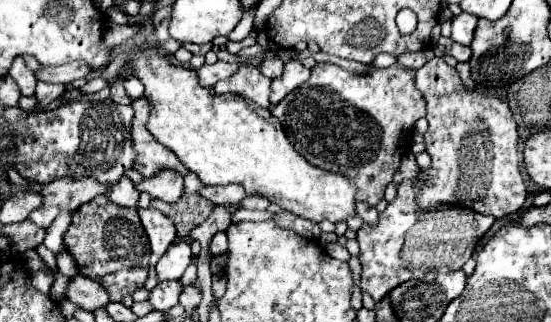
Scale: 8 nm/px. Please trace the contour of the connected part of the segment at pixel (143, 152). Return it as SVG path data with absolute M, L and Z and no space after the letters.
M139 97L131 101L131 107L135 111L133 123L131 123L131 141L133 149L137 151L133 169L139 171L143 177L155 175L159 169L175 169L181 175L187 173L187 167L175 157L175 153L163 145L157 143L157 139L147 131L147 119L149 119L149 103L145 97Z

